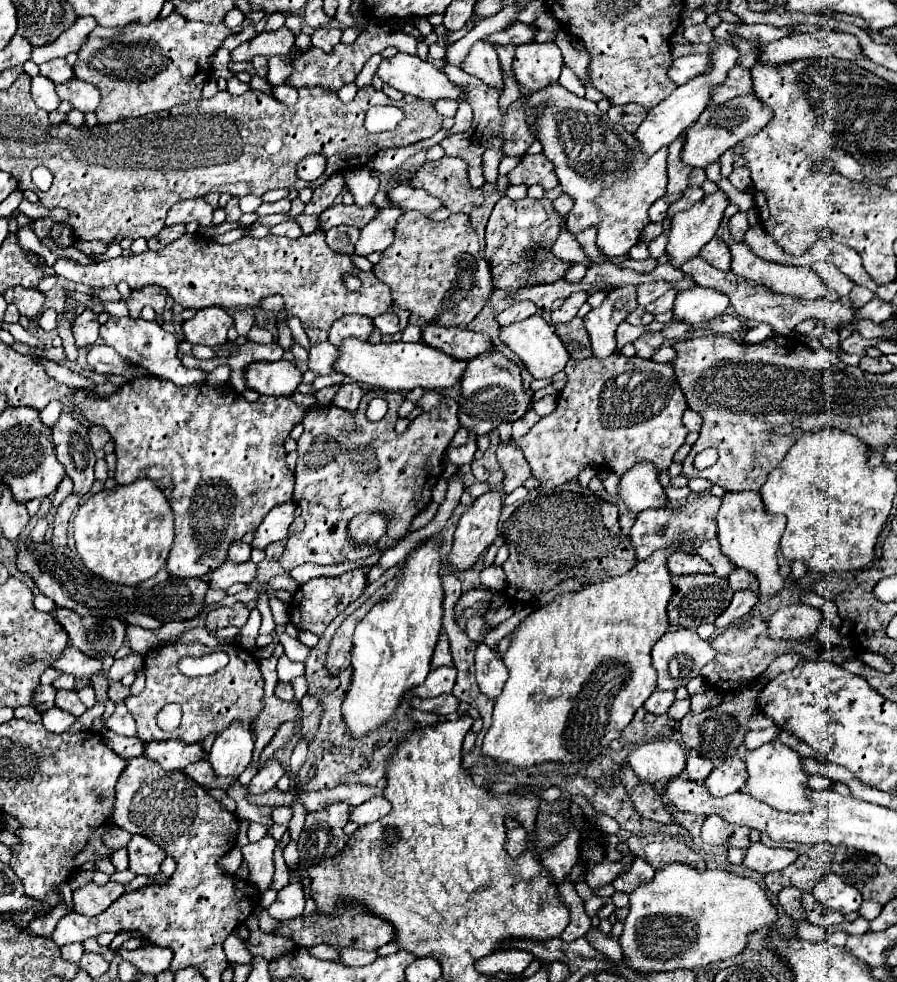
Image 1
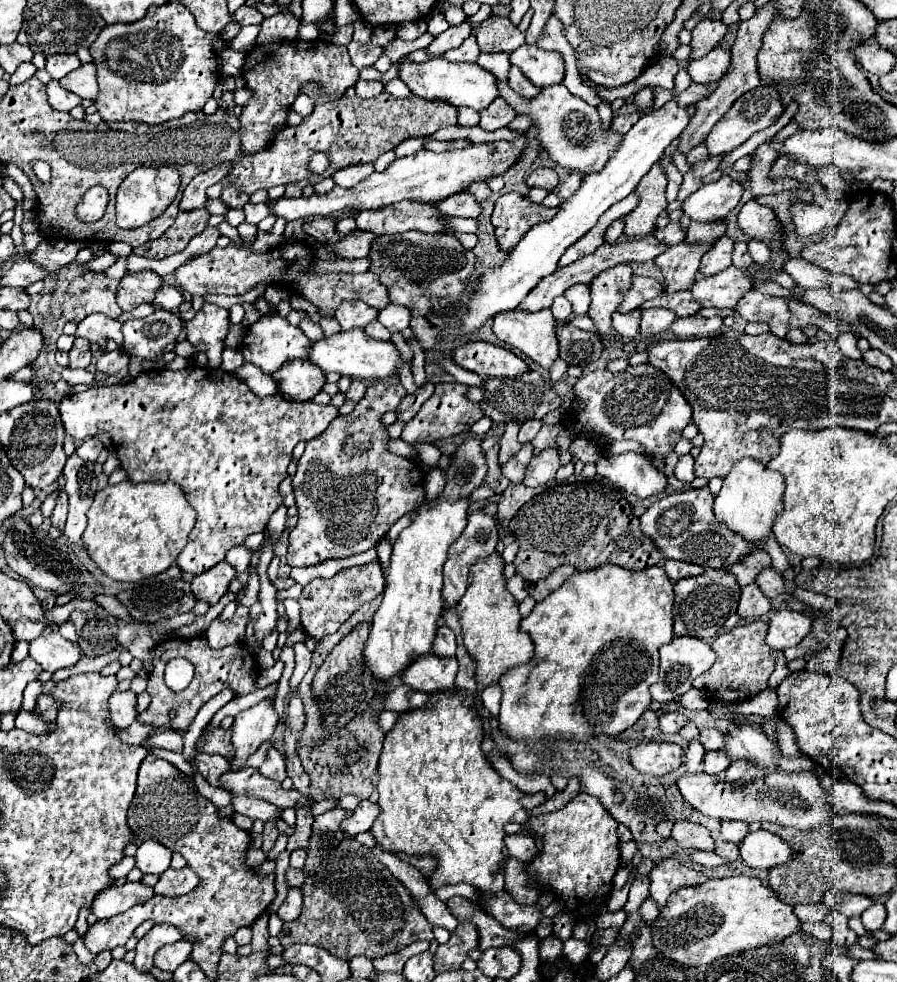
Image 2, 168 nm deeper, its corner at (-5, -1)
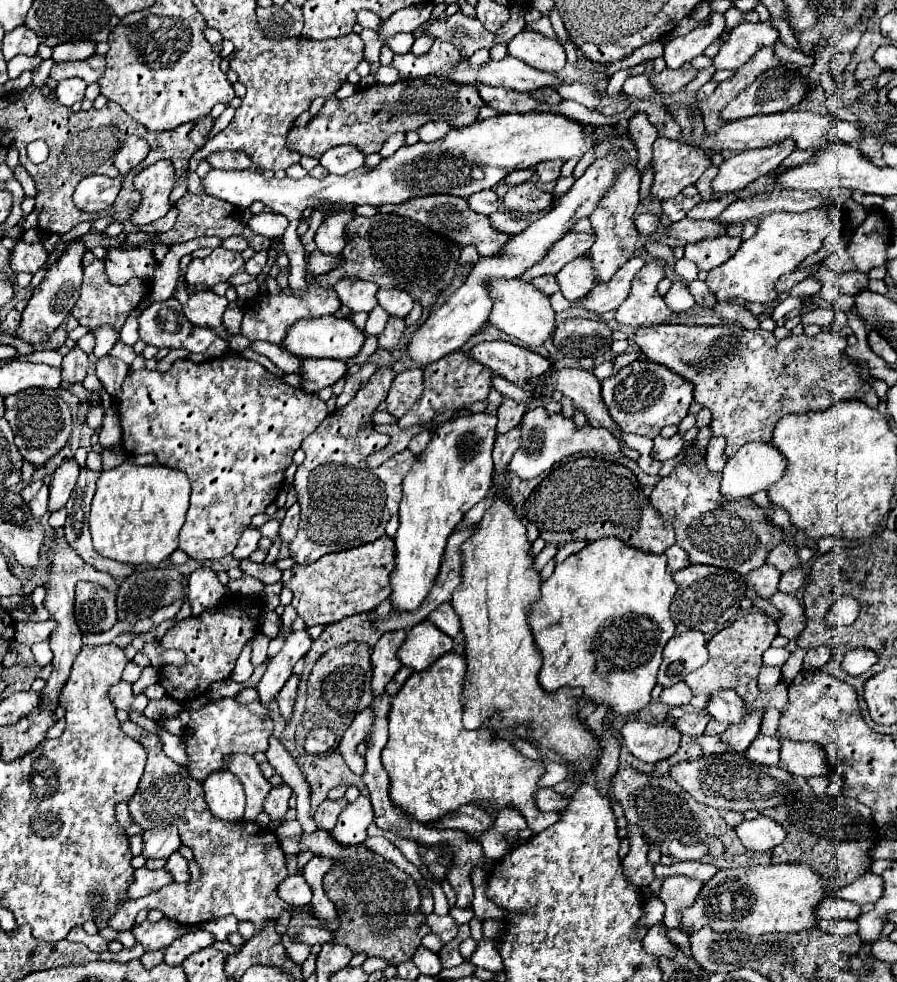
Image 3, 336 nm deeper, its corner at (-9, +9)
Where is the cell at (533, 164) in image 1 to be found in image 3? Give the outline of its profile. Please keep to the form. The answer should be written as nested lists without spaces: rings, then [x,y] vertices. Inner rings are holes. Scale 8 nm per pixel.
[[[543,161],[537,165],[537,175],[541,181],[555,181],[561,173],[561,161]]]

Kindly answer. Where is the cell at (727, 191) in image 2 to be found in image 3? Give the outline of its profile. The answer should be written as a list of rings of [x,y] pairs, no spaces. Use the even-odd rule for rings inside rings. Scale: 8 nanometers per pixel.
[[[785,141],[773,147],[749,149],[725,159],[719,167],[717,177],[711,181],[713,193],[733,193],[737,189],[745,189],[759,175],[773,171],[791,151],[793,141]]]

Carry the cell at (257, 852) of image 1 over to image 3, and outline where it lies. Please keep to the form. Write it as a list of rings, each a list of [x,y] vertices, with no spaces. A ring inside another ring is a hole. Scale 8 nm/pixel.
[[[279,785],[279,787],[273,787],[273,791],[269,793],[269,797],[265,799],[265,813],[269,813],[271,817],[271,823],[279,823],[285,813],[287,813],[287,801],[291,797],[291,789],[289,785]]]

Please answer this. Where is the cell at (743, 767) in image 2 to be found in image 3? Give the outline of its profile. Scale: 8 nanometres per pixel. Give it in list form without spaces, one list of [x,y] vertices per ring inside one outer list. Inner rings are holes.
[[[759,735],[749,749],[745,751],[745,757],[755,763],[763,765],[777,765],[779,763],[779,741],[775,737],[763,737]]]

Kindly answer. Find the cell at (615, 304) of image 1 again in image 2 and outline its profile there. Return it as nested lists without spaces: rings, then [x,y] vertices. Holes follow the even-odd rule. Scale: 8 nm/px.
[[[619,263],[615,267],[609,267],[601,271],[589,285],[591,289],[591,305],[589,305],[589,317],[593,319],[595,327],[605,335],[613,335],[611,327],[611,313],[621,303],[625,291],[631,283],[631,265]]]

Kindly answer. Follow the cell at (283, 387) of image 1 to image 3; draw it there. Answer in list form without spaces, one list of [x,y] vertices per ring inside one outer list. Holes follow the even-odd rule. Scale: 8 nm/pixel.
[[[301,361],[303,383],[311,393],[321,391],[323,387],[331,387],[345,373],[347,365],[343,361]]]

